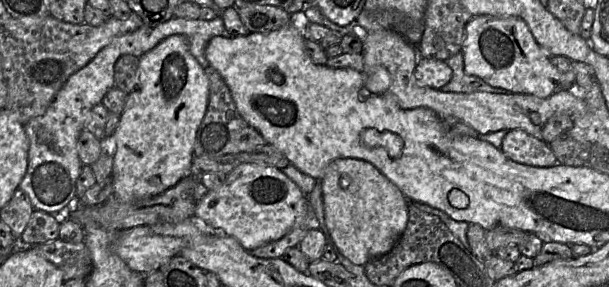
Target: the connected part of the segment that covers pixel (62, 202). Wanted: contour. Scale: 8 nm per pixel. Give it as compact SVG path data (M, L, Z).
M220 16L212 20L172 17L154 27L142 25L133 32L116 36L87 65L68 78L43 115L29 120L24 125L28 138L28 165L19 188L28 195L34 210L61 217L66 210L73 207L77 201L76 181L82 169L77 151L78 137L85 129L90 110L101 103L106 93L114 87L116 61L125 54L140 58L171 35L186 37L192 55L203 69L210 67L205 57L205 49L210 39L215 36L231 36Z

